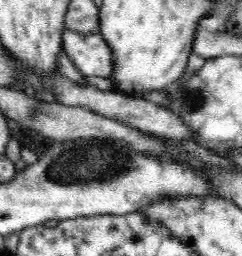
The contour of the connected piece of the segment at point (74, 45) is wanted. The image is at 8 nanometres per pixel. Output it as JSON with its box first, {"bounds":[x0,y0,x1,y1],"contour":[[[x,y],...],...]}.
{"bounds":[62,28,112,77],"contour":[[[67,28],[62,35],[62,43],[64,53],[68,54],[72,63],[85,77],[111,76],[112,53],[102,34],[82,34]]]}

